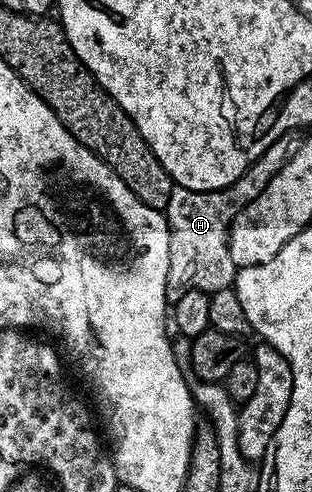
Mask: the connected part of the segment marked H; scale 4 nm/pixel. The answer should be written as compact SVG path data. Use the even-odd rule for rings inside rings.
M280 138L274 142L248 170L235 181L231 187L225 187L219 191L193 191L187 187L175 186L174 192L170 195L170 200L165 209L166 223L170 226L170 248L168 249L168 281L166 290L170 293L181 293L184 291L219 291L225 287L231 286L236 274L236 268L232 261L232 253L228 253L226 244L230 224L234 222L235 217L241 213L245 207L272 181L272 177L280 168L286 164L288 158L288 147L286 151L285 138Z

